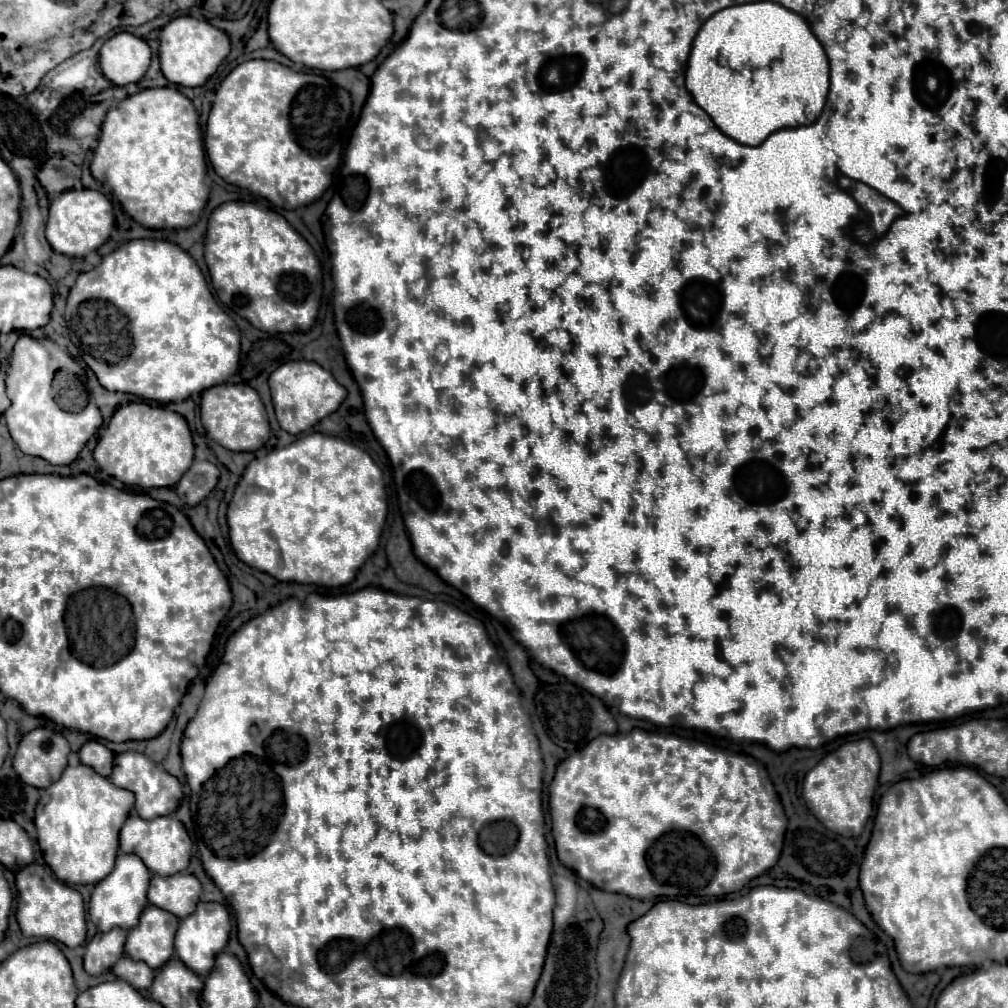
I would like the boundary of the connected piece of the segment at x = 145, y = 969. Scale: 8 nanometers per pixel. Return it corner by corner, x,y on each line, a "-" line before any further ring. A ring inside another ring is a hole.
130,957
118,959
118,963
112,967
112,973
136,989
148,989
154,979
154,971
148,965
142,965
142,961
130,961

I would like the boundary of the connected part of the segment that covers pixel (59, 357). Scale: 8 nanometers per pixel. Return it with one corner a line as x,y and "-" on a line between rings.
22,335
10,355
10,367
6,375
6,395
12,405
6,409
4,419
10,431
10,437
20,447
22,453
42,457
52,465
68,465
76,459
86,441
102,425
102,415
94,403
88,403
80,413
62,411
52,399
52,377
58,369
80,373
78,363
60,349
52,339
34,339

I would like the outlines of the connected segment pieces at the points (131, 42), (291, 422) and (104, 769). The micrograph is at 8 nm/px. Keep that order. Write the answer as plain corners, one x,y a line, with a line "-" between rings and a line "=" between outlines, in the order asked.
116,33
100,49
100,69
114,85
136,83
150,65
150,47
132,33
=
304,359
288,361
280,365
276,371
272,371
268,385
270,385
272,403
276,409
276,419
280,427
292,435
308,431
320,419
334,413
346,397
346,389
334,379
330,371
322,369
314,361
304,361
=
88,741
82,745
82,749
78,751
78,757
84,765
92,767
98,775
108,777
112,773
112,759
114,753
110,749
106,749
102,743
98,741

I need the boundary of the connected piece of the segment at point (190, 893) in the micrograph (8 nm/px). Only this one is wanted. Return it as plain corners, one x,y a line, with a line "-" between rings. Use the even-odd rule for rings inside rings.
176,873
170,877
152,875
148,901
182,919
196,909
200,891
200,881
190,873

